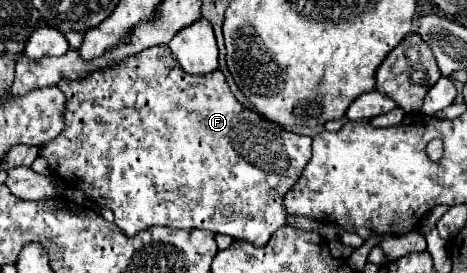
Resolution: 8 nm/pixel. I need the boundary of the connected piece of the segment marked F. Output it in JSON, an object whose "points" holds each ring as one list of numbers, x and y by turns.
{"points":[[157,45,157,47,145,49,137,55,119,59,111,67,97,69,83,79,61,79,57,87,63,91,63,95,67,99,67,103,65,103,65,129,53,141,39,147,39,155,43,159,47,159,51,173,57,175,61,181,65,181,69,187,81,189,85,193,85,197,89,201,93,201,95,205,111,209,115,215,115,225,127,237,133,237,135,233,139,233,147,227,153,227,153,225,167,225,167,227,177,227,177,229,179,227,181,229,209,229,213,233,225,233,225,235,231,235,233,239,243,239,243,241,249,241,249,243,261,247,269,241,273,231,287,225,289,213,283,205,283,197,297,183,307,161,311,159,311,137,285,131,283,127,279,127,279,125,263,119,255,111,243,107,229,91,229,85,225,83,225,75,219,69,213,73,207,73,205,77,203,75,187,75,177,65,177,61,173,61,169,47]]}

